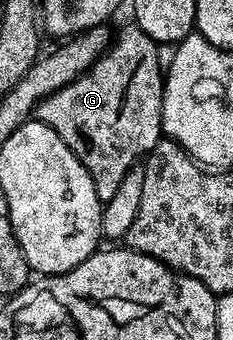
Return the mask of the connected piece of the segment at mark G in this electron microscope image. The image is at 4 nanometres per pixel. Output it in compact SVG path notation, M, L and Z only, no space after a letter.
M129 22L118 36L116 33L112 37L109 51L103 53L83 75L37 104L36 119L51 126L51 130L55 130L55 134L67 142L71 154L75 154L75 158L83 162L87 174L91 174L95 194L103 202L115 198L123 178L127 178L129 171L138 167L139 161L148 156L163 138L166 77L163 75L160 51L162 49L157 41L143 34L136 23Z

